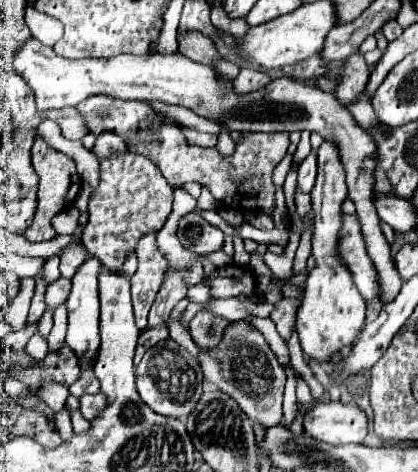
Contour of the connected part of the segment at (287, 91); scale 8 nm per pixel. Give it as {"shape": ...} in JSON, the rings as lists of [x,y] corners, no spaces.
{"shape":[[[30,38],[16,54],[18,74],[30,84],[36,92],[36,106],[38,110],[52,110],[64,106],[76,106],[90,96],[110,96],[122,100],[146,100],[158,98],[168,104],[180,104],[194,110],[198,116],[208,120],[224,118],[226,126],[232,130],[254,130],[254,132],[318,132],[326,140],[332,140],[340,148],[340,160],[346,170],[346,184],[348,196],[356,204],[356,218],[360,222],[360,232],[364,234],[366,252],[372,258],[372,264],[378,272],[380,284],[380,302],[392,302],[400,292],[402,280],[396,274],[396,266],[392,266],[390,244],[386,242],[380,230],[380,218],[376,214],[372,202],[372,186],[374,186],[374,168],[376,168],[376,142],[374,138],[364,132],[352,114],[340,106],[332,94],[322,92],[318,86],[290,80],[290,78],[276,78],[264,90],[256,94],[248,94],[248,98],[236,98],[232,94],[232,84],[224,84],[210,66],[196,64],[184,54],[150,54],[150,56],[134,56],[134,54],[118,54],[108,60],[84,58],[84,60],[68,60],[58,56],[52,48],[40,44],[36,38]]]}

